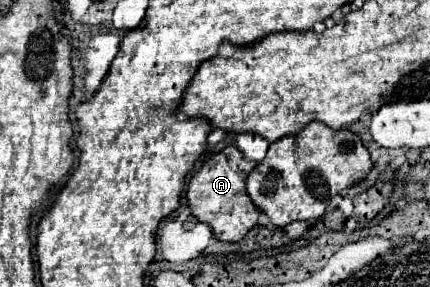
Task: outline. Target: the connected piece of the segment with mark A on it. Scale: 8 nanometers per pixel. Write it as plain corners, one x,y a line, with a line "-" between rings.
235,145
225,147
219,153
213,153
203,167
191,175
189,187
187,187
187,203
193,215
207,223
213,229
213,235
221,241
241,241
247,231
257,225
259,209
251,203
247,191
245,191
245,179
249,171
253,171
255,163
243,159
241,151

